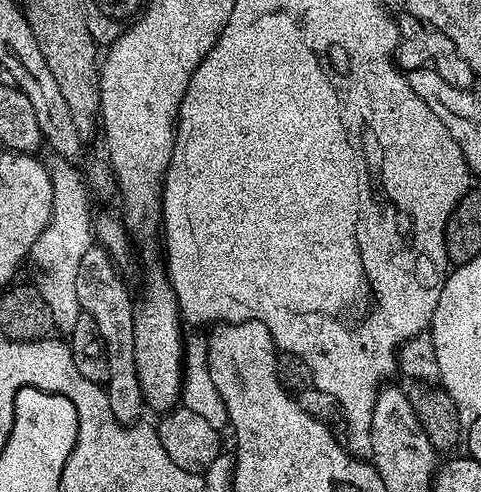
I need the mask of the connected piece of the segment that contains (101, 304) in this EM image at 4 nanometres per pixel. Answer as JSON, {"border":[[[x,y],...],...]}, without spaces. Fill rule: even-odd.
{"border":[[[94,246],[86,250],[82,262],[78,262],[74,291],[78,294],[81,313],[94,318],[94,326],[98,326],[98,334],[104,343],[104,363],[108,367],[106,407],[116,415],[116,421],[131,426],[141,419],[140,411],[145,411],[146,405],[134,358],[134,298],[128,294],[119,275],[111,256],[103,248]]]}

